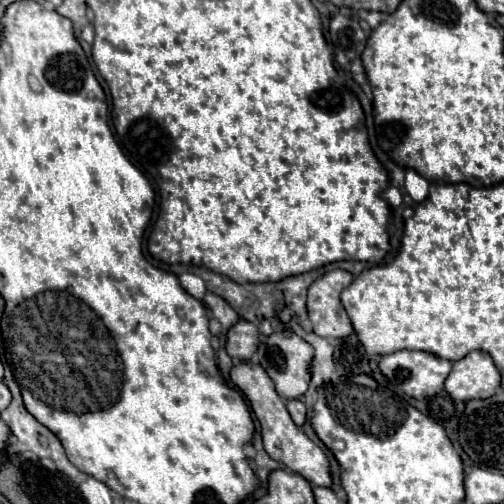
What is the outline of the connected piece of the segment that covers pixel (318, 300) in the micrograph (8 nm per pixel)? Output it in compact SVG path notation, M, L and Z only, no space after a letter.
M332 270L312 282L308 288L306 310L314 326L314 332L322 338L346 338L354 332L344 306L340 304L340 292L354 280L346 270Z

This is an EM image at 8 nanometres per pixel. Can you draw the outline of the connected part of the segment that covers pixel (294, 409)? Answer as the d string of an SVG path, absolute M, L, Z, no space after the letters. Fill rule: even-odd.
M288 400L286 402L286 408L288 408L292 420L298 426L304 426L304 422L306 422L306 406L304 406L304 402L302 400Z

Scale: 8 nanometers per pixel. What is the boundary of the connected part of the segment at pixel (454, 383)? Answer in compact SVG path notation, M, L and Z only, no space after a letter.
M474 350L452 364L444 386L454 400L468 402L474 398L488 398L500 386L500 372L488 352Z

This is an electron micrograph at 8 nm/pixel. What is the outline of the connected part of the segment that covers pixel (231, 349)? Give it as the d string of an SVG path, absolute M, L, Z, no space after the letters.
M240 320L236 326L230 328L228 332L228 342L226 342L226 352L242 362L248 362L252 358L252 354L258 348L258 340L260 332L254 324Z

